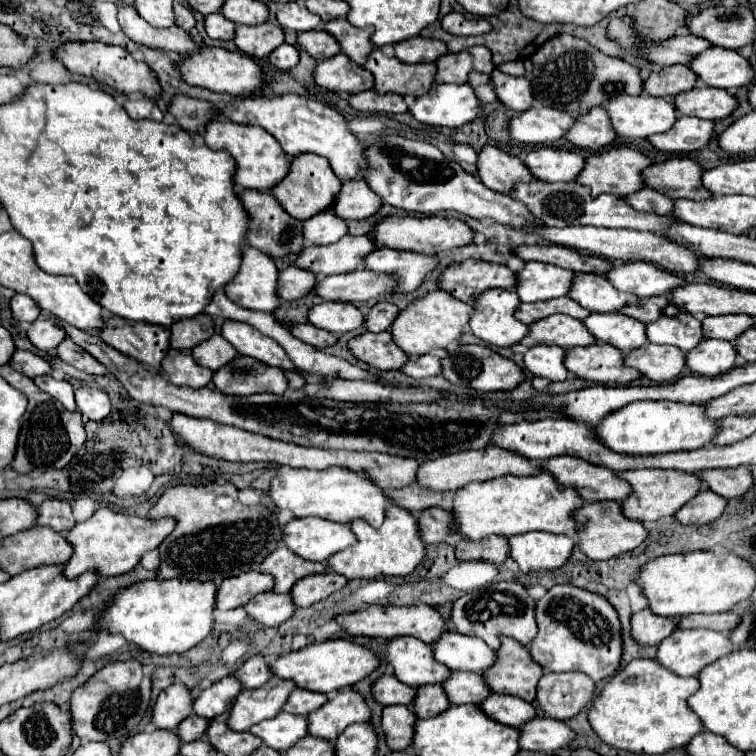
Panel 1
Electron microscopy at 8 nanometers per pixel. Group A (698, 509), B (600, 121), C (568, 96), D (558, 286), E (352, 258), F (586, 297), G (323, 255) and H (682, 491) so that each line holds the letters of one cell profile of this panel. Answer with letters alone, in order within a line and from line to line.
A
B
C
D
E G
F
H

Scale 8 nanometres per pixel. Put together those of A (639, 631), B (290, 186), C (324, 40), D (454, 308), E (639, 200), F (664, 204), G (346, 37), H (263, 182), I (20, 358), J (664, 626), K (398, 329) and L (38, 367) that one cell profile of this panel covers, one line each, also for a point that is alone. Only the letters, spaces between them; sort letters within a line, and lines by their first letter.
A J
B
C
D K
E F
G
H
I L

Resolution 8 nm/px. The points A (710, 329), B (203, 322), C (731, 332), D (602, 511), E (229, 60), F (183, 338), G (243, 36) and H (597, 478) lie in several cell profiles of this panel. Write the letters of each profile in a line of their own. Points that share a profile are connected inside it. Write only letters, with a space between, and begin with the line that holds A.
A C
B F
D
E
G
H

